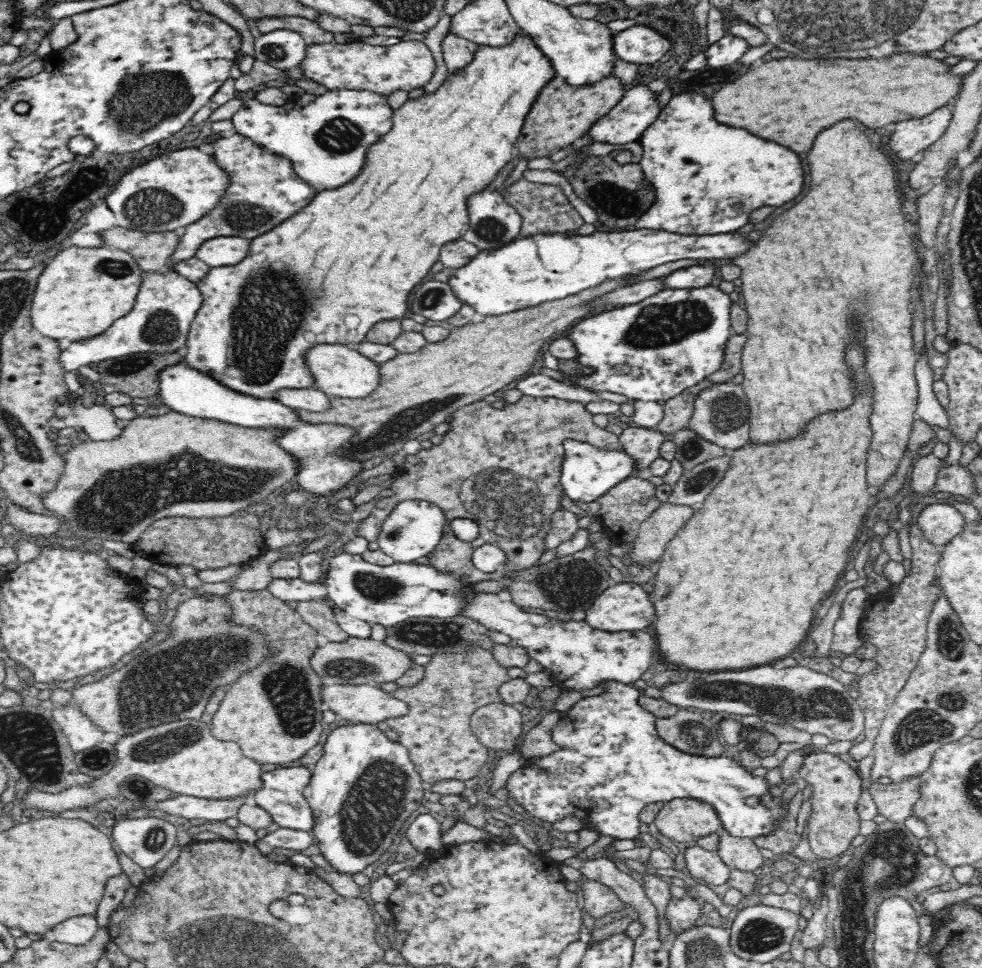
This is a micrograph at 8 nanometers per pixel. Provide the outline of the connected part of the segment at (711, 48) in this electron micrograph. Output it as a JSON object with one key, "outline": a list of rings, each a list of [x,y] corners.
{"outline":[[[725,34],[720,40],[708,44],[704,54],[706,64],[713,69],[734,64],[750,48],[743,38]]]}

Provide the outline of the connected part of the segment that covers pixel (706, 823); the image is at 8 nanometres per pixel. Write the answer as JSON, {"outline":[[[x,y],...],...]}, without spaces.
{"outline":[[[679,798],[663,803],[654,820],[658,830],[672,841],[692,842],[721,828],[716,809],[708,802]]]}

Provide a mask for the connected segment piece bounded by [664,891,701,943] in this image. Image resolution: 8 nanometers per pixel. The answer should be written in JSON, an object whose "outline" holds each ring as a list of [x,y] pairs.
{"outline":[[[691,891],[683,899],[673,897],[664,912],[666,921],[672,929],[672,934],[668,936],[669,943],[682,930],[685,931],[690,926],[694,926],[700,914],[700,904],[695,900],[695,895]]]}

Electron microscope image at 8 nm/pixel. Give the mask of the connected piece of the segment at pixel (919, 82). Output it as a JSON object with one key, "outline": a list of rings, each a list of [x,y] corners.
{"outline":[[[898,53],[882,60],[836,58],[826,64],[792,58],[770,60],[716,90],[710,98],[714,116],[720,124],[740,126],[794,152],[808,152],[820,130],[844,118],[854,118],[868,128],[882,128],[904,118],[924,118],[956,99],[966,75],[950,75],[951,66],[940,59],[910,54],[916,53]]]}

